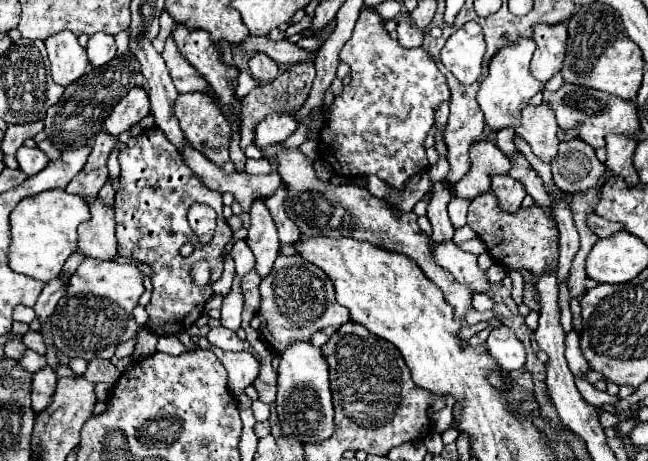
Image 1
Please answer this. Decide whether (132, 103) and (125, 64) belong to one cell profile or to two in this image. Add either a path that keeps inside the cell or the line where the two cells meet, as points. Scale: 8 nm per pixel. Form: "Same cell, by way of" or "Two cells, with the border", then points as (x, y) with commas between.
Two cells, with the border (103, 132), (104, 121), (109, 117), (109, 114), (112, 113), (113, 108), (134, 87), (137, 87)

